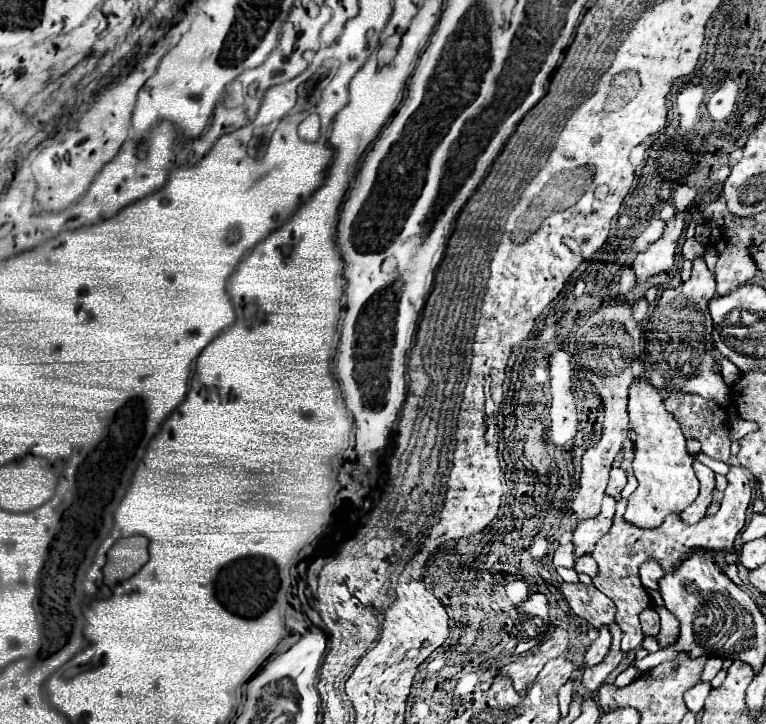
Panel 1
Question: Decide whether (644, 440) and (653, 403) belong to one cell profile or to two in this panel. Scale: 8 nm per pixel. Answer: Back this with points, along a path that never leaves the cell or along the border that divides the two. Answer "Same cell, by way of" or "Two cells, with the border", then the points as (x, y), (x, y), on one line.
Same cell, by way of (652, 438)

